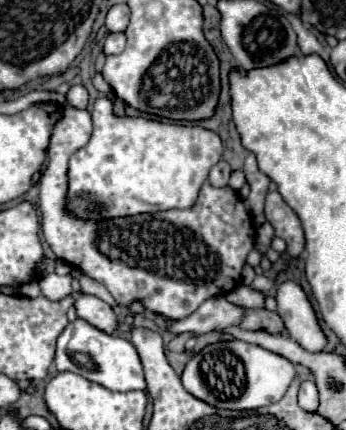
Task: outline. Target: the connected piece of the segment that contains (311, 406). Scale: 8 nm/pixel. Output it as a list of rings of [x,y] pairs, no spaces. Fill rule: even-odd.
[[[303,382],[299,388],[299,406],[307,412],[317,412],[319,408],[319,392],[315,382]]]

